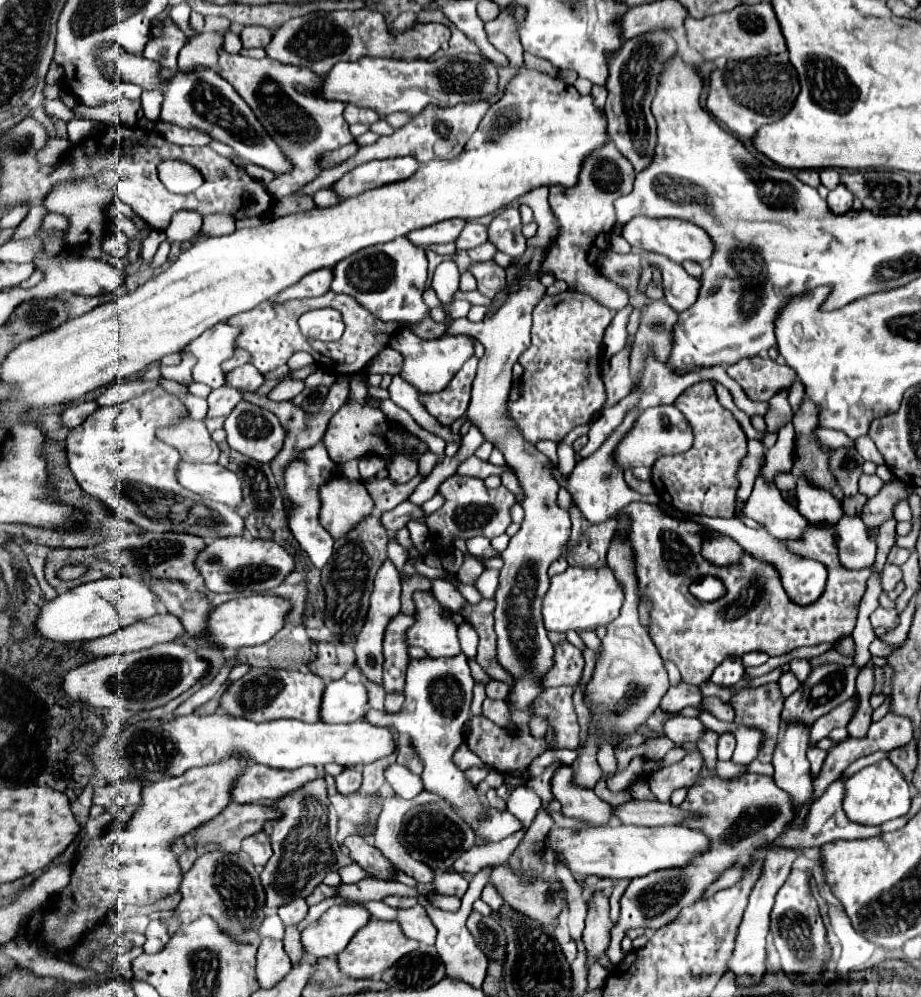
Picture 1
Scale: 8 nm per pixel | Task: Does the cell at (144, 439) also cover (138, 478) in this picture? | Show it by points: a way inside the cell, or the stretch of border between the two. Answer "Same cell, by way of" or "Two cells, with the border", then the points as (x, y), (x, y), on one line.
Same cell, by way of (148, 462)

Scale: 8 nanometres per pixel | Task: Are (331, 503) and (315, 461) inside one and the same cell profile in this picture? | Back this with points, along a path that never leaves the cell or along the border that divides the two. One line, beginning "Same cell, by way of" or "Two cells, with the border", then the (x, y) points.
Two cells, with the border (335, 541), (319, 521), (321, 508), (319, 491), (334, 476), (339, 475)

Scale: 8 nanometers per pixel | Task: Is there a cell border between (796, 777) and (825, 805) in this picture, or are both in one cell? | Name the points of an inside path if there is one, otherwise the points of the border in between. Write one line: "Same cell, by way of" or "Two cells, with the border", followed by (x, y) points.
Two cells, with the border (783, 833), (788, 833), (790, 830), (805, 827), (805, 819), (807, 819), (808, 817), (809, 811), (811, 810), (812, 804), (814, 803), (816, 796)

